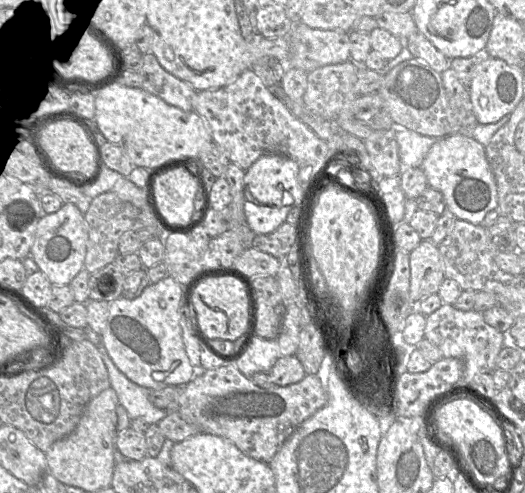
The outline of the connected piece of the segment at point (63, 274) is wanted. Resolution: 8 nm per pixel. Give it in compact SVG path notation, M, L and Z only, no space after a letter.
M64 203L57 212L45 214L39 221L30 256L54 286L64 286L84 268L87 245L88 226L84 214L75 204Z

